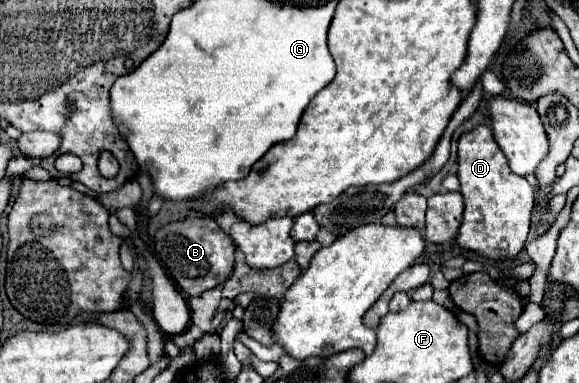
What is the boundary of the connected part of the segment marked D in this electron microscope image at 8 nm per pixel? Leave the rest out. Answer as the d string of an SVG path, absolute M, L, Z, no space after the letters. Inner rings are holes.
M481 124L461 136L459 180L465 210L459 232L455 236L455 246L495 262L515 258L527 240L531 210L535 206L535 190L525 178L509 170L507 158L497 146L493 130L487 124Z

